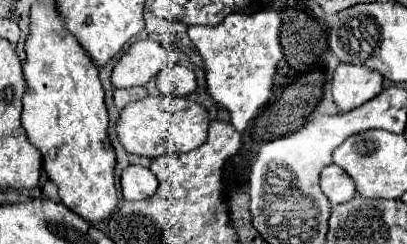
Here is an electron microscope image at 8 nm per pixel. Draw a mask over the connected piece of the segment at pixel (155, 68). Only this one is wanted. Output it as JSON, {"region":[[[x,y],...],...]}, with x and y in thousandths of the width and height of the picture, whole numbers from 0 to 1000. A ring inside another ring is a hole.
{"region":[[[373,160],[334,168],[314,209],[285,250],[270,332],[280,357],[329,357],[359,348],[403,275],[413,209]]]}

